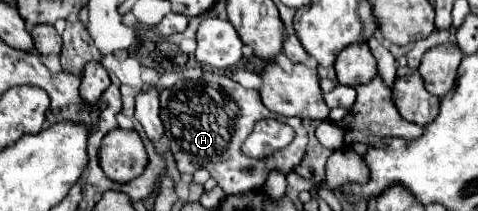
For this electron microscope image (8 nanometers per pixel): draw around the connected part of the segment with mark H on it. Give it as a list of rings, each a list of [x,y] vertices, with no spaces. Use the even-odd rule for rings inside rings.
[[[208,73],[200,79],[186,79],[178,81],[174,87],[168,87],[160,93],[160,119],[166,129],[166,137],[170,143],[170,151],[178,165],[180,173],[194,173],[196,169],[204,167],[210,175],[218,181],[226,195],[240,195],[264,185],[268,173],[272,169],[280,169],[282,173],[290,173],[304,157],[308,145],[306,127],[302,131],[304,121],[300,117],[282,117],[268,111],[256,89],[244,89],[236,81],[226,75]],[[198,107],[212,107],[212,109],[198,109]],[[264,117],[276,117],[282,123],[288,123],[296,131],[296,139],[276,151],[266,161],[250,159],[242,155],[240,145],[250,135],[256,121]]]

